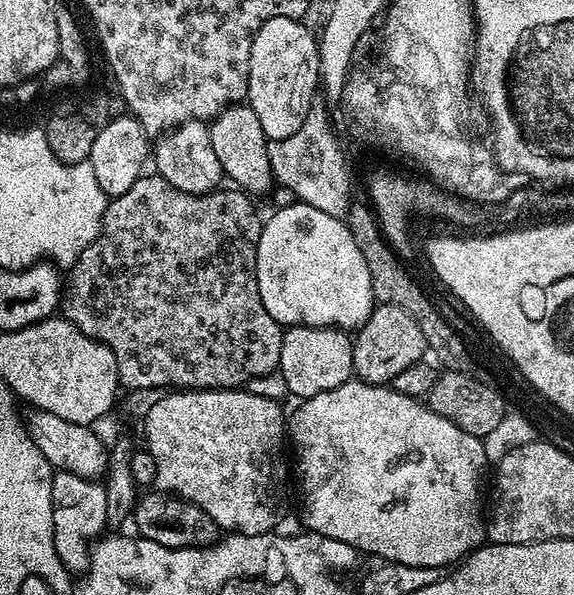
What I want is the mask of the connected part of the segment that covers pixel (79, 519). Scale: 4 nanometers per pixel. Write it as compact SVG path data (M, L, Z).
M65 472L55 473L52 480L52 536L56 556L60 556L67 571L85 571L90 564L92 543L107 529L106 487L101 481Z

